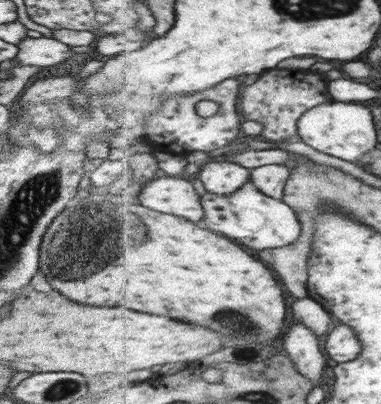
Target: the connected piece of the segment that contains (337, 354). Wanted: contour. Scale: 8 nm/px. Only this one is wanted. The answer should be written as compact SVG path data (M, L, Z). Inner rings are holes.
M339 324L327 335L326 353L338 363L338 366L353 362L363 351L361 340L357 339L356 331L349 325Z

